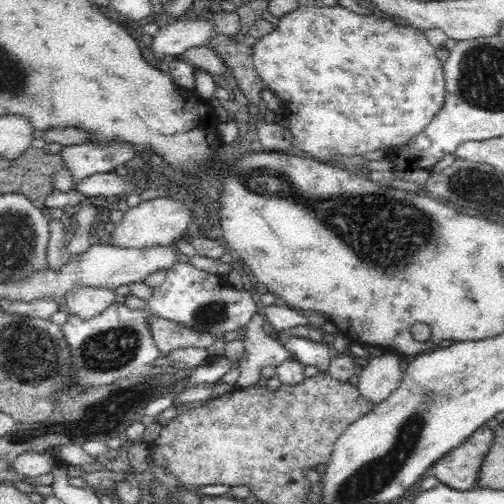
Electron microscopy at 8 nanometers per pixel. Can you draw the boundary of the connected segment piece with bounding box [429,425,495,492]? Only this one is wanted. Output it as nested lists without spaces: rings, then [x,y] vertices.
[[[482,425],[460,446],[438,459],[429,474],[454,490],[472,490],[477,484],[482,461],[494,439],[493,430],[487,425]]]

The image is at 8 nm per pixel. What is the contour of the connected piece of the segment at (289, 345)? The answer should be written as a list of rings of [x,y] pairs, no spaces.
[[[292,335],[283,347],[295,356],[295,360],[306,366],[316,366],[319,372],[326,373],[330,364],[328,345]]]

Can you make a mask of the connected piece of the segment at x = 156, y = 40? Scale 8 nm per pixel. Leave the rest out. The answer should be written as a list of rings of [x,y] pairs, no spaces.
[[[205,15],[192,20],[171,20],[167,25],[161,25],[158,32],[152,36],[150,50],[158,61],[162,61],[168,55],[178,58],[188,48],[206,46],[212,33],[212,23]]]

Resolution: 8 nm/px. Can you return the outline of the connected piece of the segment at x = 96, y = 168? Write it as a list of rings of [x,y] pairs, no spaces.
[[[83,142],[80,145],[70,145],[62,148],[60,157],[72,174],[74,182],[82,181],[94,174],[110,172],[134,155],[129,144],[114,144],[114,146],[91,146]]]

